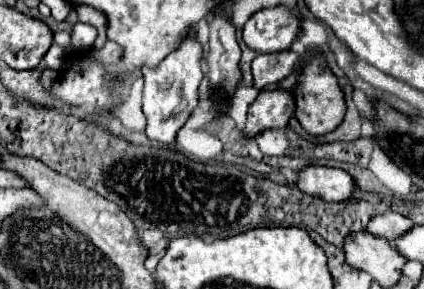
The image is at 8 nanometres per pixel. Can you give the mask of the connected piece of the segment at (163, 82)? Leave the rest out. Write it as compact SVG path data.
M190 32L190 36L186 38L188 40L182 42L174 52L170 52L170 56L166 56L166 60L158 64L158 68L142 68L142 74L144 74L142 110L148 120L146 136L162 144L176 142L178 130L186 124L192 110L198 106L198 86L204 78L202 68L200 68L202 46L198 42L196 32Z

